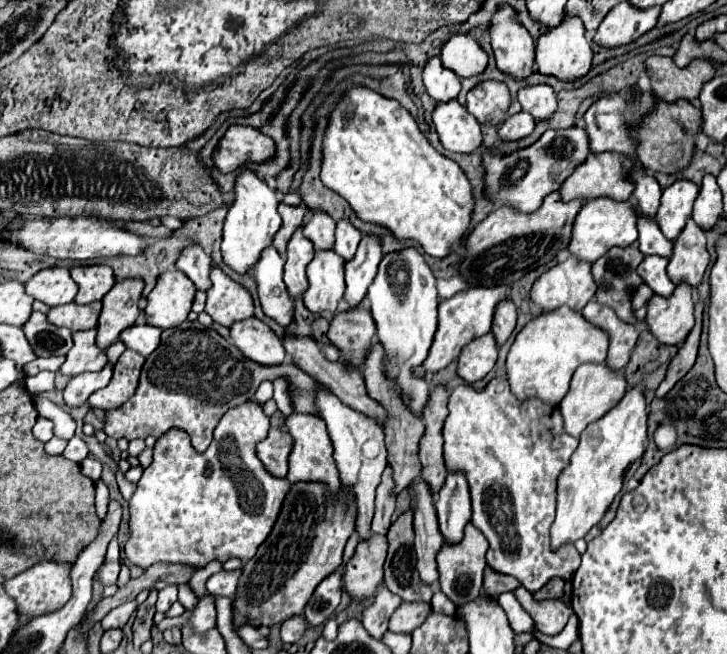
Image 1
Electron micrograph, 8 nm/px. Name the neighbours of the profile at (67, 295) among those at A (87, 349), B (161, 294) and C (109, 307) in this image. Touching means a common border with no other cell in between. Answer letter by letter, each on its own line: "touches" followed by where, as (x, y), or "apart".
A: apart
B: apart
C: apart

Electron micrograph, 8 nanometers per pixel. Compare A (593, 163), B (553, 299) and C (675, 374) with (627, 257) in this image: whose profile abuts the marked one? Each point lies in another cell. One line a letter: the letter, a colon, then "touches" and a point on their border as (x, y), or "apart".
A: apart
B: touches (593, 280)
C: apart

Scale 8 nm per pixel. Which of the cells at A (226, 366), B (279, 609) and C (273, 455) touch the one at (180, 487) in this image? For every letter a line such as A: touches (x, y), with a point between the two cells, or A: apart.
A: touches (212, 432)
B: touches (271, 527)
C: touches (261, 461)

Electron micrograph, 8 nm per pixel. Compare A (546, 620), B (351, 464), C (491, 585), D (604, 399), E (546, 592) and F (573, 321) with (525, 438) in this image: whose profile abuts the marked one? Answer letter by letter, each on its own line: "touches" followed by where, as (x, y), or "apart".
A: touches (526, 588)
B: apart
C: touches (504, 573)
D: touches (562, 424)
E: touches (548, 581)
F: touches (528, 398)

